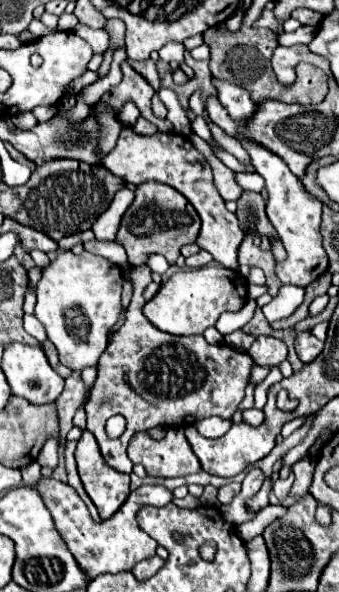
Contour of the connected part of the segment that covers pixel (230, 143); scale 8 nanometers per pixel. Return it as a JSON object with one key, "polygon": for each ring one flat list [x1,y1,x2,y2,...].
{"polygon":[[209,124,209,130,211,130,211,136,213,136,213,140,219,144,221,150,233,154,239,162,249,164,249,154,247,154,247,150,241,146,241,142,239,142,237,138,221,132,221,128,217,128,217,124]]}

